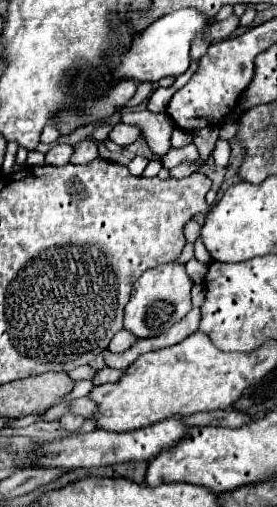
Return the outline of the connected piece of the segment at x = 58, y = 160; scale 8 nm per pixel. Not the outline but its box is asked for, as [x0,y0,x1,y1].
[46,143,72,165]

